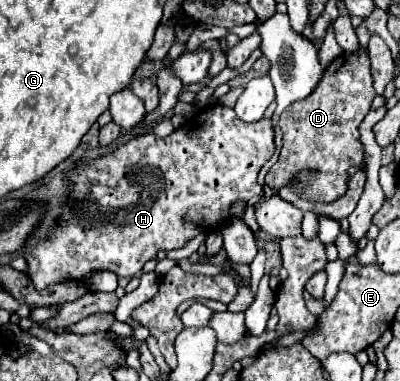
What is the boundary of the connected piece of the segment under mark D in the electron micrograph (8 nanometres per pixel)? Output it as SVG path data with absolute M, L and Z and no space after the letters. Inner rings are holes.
M361 50L359 56L343 54L333 60L323 72L319 88L315 88L307 100L293 104L281 114L279 126L283 132L283 146L277 162L265 176L265 184L271 190L291 188L295 194L311 202L333 202L343 196L349 182L349 168L355 170L365 166L359 124L371 110L373 98L375 90L365 50ZM301 170L311 170L307 180L295 180Z

